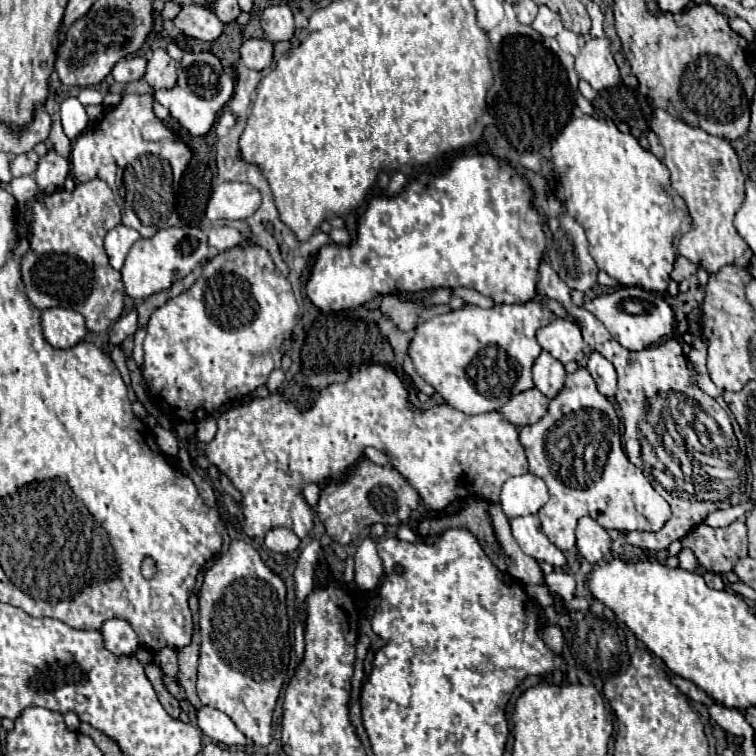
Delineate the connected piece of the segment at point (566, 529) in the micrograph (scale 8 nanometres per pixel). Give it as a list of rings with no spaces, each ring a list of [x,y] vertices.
[[[587,368],[565,376],[563,388],[549,400],[549,412],[537,424],[523,426],[519,440],[529,460],[529,472],[541,476],[551,494],[551,500],[537,512],[543,532],[563,552],[575,548],[575,526],[581,516],[591,516],[603,528],[621,532],[657,532],[671,518],[665,498],[623,454],[619,416],[607,396],[597,390]]]

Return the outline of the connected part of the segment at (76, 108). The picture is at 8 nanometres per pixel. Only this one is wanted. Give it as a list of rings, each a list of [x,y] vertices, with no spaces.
[[[67,98],[61,104],[61,124],[63,124],[63,132],[69,136],[69,140],[75,140],[87,126],[87,114],[83,104],[77,98]]]

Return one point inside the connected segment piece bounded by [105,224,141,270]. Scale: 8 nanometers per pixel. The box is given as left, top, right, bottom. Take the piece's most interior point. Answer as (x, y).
(117, 243)

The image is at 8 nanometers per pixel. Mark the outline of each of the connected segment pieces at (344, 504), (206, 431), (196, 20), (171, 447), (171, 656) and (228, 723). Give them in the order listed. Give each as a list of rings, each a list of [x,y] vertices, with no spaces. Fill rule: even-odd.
[[[363,458],[349,476],[331,480],[319,496],[317,514],[337,544],[351,544],[365,526],[381,522],[385,526],[399,526],[419,506],[417,490],[391,466],[379,466]]]
[[[213,416],[201,420],[199,426],[197,426],[197,438],[199,438],[199,442],[205,442],[205,444],[211,442],[213,436],[215,436],[215,432],[217,432],[217,422],[215,422]]]
[[[181,4],[181,12],[173,18],[173,24],[181,28],[187,36],[213,42],[223,32],[223,22],[215,16],[211,8]]]
[[[155,426],[155,438],[157,438],[157,444],[163,450],[163,454],[179,456],[179,442],[177,442],[173,430],[167,430],[163,426]]]
[[[163,648],[155,654],[155,662],[161,666],[165,675],[176,677],[179,672],[178,651],[171,648]]]
[[[201,706],[197,710],[197,724],[209,736],[213,742],[225,744],[225,746],[249,746],[249,738],[237,730],[233,720],[211,706]]]

